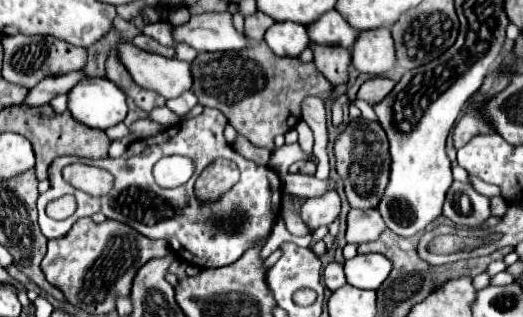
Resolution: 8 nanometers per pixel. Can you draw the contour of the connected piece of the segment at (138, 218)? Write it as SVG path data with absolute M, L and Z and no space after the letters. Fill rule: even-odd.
M205 108L198 117L180 123L180 127L176 125L176 127L170 127L170 129L160 131L160 133L154 135L154 137L146 137L146 139L134 141L134 143L128 147L128 151L126 151L122 157L118 157L118 159L110 159L110 157L108 157L106 161L88 163L88 165L96 165L96 167L108 169L108 171L114 175L114 187L112 187L112 191L110 191L106 197L90 197L90 195L86 195L84 191L78 191L78 189L74 189L72 185L64 183L64 179L62 179L62 169L64 169L66 165L78 161L78 159L76 159L76 157L58 157L58 159L50 165L50 183L52 183L52 187L50 187L46 193L42 193L40 199L38 199L38 215L40 215L40 229L42 229L42 233L44 233L48 239L58 239L58 237L62 237L62 235L66 235L66 233L70 231L70 227L76 223L78 217L82 219L82 217L92 217L94 213L104 213L108 219L122 221L122 223L130 225L132 229L136 229L138 233L146 235L148 239L164 239L164 241L168 241L170 249L172 249L182 261L186 261L186 263L190 263L190 265L196 265L196 267L202 267L202 269L210 269L210 267L224 267L224 265L230 265L230 263L238 261L250 247L256 247L258 241L266 241L266 239L270 237L272 227L274 227L274 223L276 223L276 219L278 219L278 213L280 213L282 183L280 183L280 177L276 175L276 171L270 171L270 167L266 167L266 165L256 165L256 167L254 167L254 163L246 163L244 157L236 155L236 151L234 151L230 145L220 147L220 131L225 129L227 123L228 120L221 111L215 108ZM174 153L176 153L176 155L188 155L188 157L192 157L192 159L196 161L196 173L190 177L188 183L184 183L184 185L180 185L180 187L162 189L162 187L156 185L156 181L154 181L152 167L154 167L154 163L156 163L160 157L164 157L164 155L174 155ZM214 157L224 157L224 159L234 161L234 163L238 165L238 169L240 169L240 181L238 181L226 195L222 195L220 199L216 199L216 201L200 201L200 199L196 197L194 183L196 183L200 171L206 169L206 167L214 161ZM68 193L74 195L76 201L78 201L76 213L74 213L72 217L64 219L64 221L54 221L54 219L50 219L50 217L46 215L46 211L44 211L46 205L48 205L50 201L62 197L62 195L68 195Z

